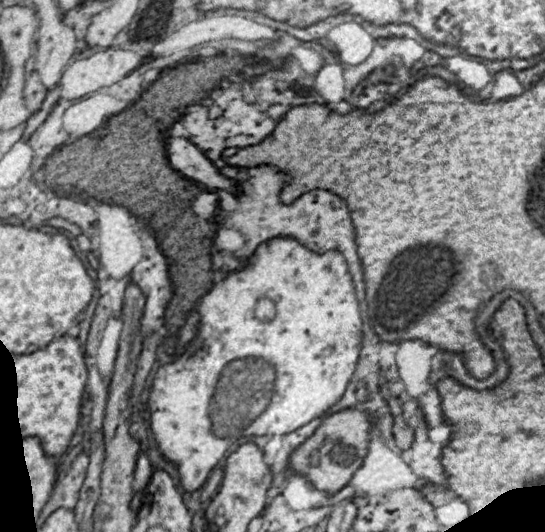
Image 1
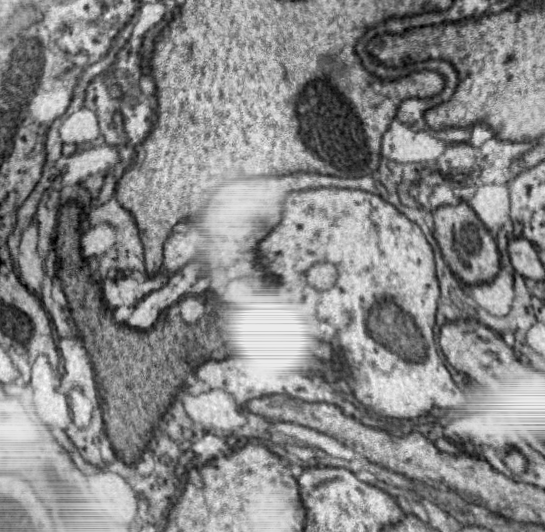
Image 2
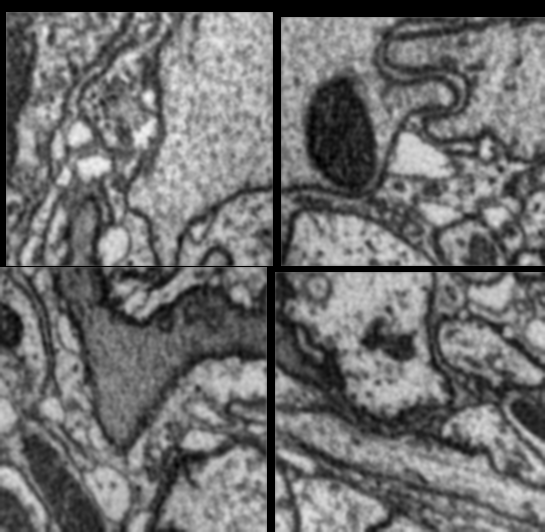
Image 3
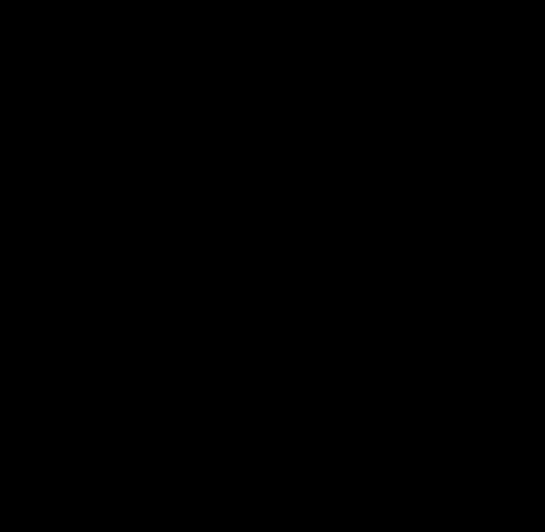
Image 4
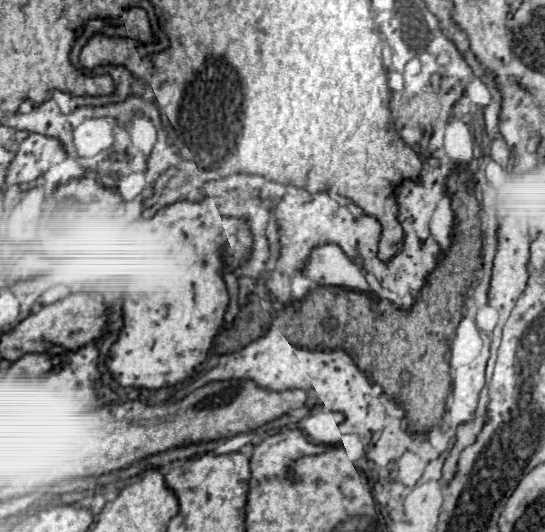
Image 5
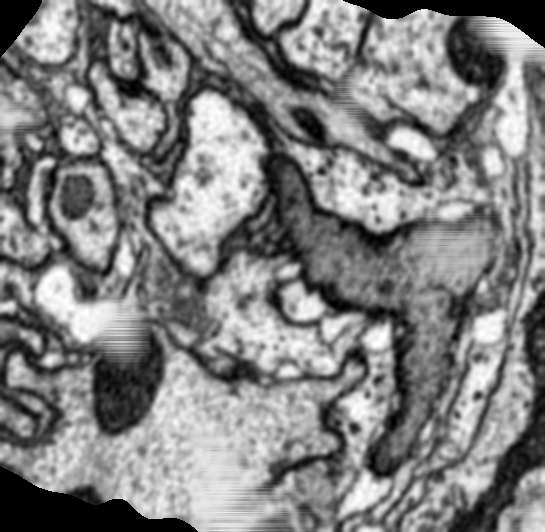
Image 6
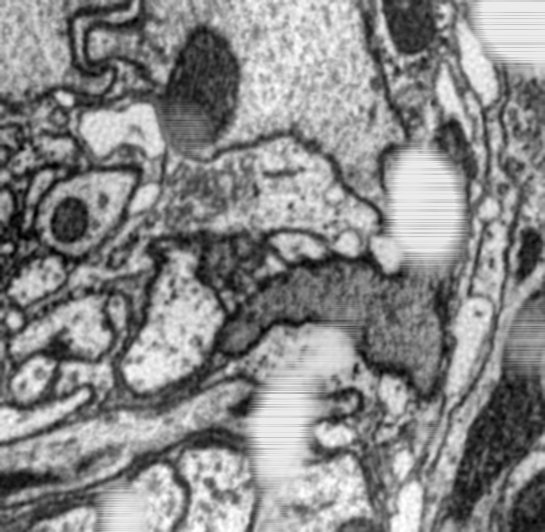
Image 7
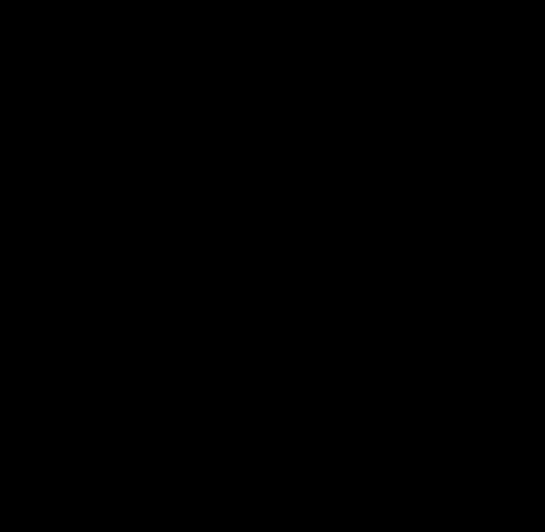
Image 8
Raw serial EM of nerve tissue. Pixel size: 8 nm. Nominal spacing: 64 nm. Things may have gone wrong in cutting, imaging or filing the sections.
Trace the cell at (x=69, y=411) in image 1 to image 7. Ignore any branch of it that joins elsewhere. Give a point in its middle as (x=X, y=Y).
(x=221, y=498)

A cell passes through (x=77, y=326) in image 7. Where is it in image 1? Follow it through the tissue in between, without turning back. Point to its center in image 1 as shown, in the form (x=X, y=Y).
(x=242, y=496)

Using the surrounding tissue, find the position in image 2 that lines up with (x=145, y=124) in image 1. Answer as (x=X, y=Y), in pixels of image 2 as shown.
(x=106, y=354)

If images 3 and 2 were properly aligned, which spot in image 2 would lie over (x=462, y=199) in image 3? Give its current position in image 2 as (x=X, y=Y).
(x=452, y=175)

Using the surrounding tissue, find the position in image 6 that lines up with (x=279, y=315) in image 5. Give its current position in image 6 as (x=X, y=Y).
(x=301, y=229)

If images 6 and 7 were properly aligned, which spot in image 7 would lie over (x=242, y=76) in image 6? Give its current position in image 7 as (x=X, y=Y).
(x=159, y=422)

